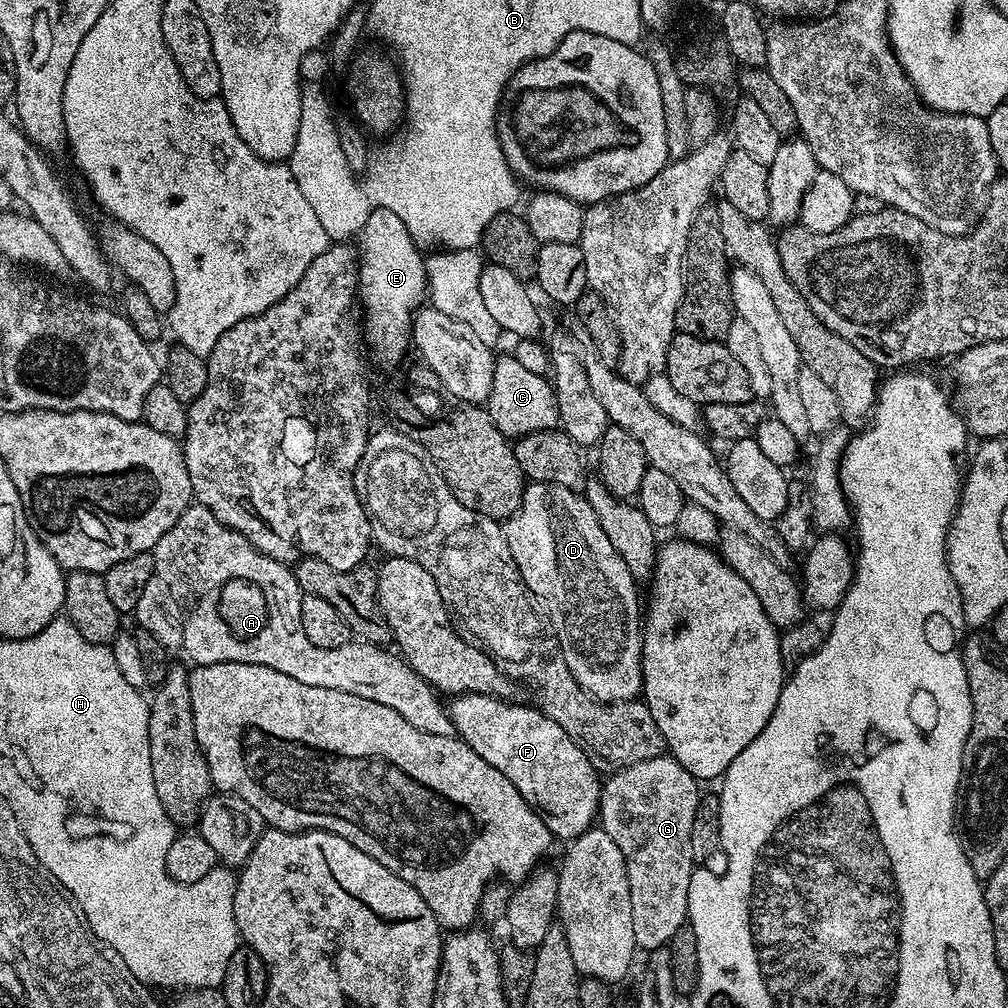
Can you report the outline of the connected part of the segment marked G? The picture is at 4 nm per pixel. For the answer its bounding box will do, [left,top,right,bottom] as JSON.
[598,754,702,950]

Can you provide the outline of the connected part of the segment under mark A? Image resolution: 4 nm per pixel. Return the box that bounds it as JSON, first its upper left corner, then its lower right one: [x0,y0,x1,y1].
[151,502,453,735]

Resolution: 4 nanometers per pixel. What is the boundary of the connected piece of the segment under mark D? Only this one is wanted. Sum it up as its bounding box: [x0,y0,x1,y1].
[503,483,644,704]

